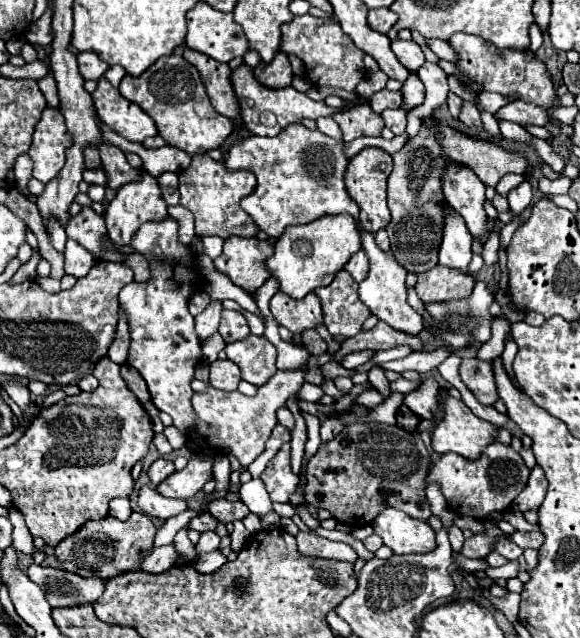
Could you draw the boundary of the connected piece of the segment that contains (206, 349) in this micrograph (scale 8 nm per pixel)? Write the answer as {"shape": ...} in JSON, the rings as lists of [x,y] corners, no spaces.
{"shape":[[[216,332],[214,336],[210,336],[210,338],[206,338],[206,340],[202,342],[204,362],[206,362],[206,364],[212,364],[214,360],[218,360],[218,352],[224,350],[224,346],[226,346],[226,342],[222,340],[222,336],[220,336],[218,332]]]}

